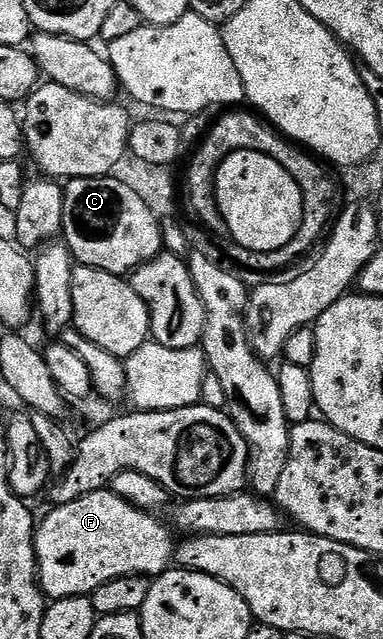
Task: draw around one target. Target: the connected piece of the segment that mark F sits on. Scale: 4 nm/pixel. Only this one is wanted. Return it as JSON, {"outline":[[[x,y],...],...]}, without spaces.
{"outline":[[[106,487],[91,495],[75,499],[75,503],[59,505],[48,510],[45,518],[40,518],[35,529],[33,542],[37,552],[37,579],[46,598],[89,597],[103,583],[120,577],[156,578],[170,568],[175,557],[173,533],[160,521],[156,512],[140,509],[127,499],[119,499],[112,488]]]}

